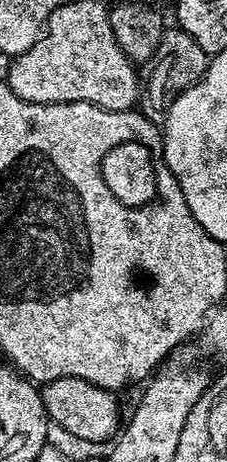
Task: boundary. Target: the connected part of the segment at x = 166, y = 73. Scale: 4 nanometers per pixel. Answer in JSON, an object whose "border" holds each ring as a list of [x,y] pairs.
{"border":[[[166,28],[163,40],[159,40],[159,48],[155,48],[155,56],[151,60],[140,63],[137,75],[137,100],[139,113],[147,121],[158,124],[164,123],[171,104],[187,88],[191,88],[205,74],[209,66],[210,55],[206,54],[199,44],[187,32],[180,28]]]}

